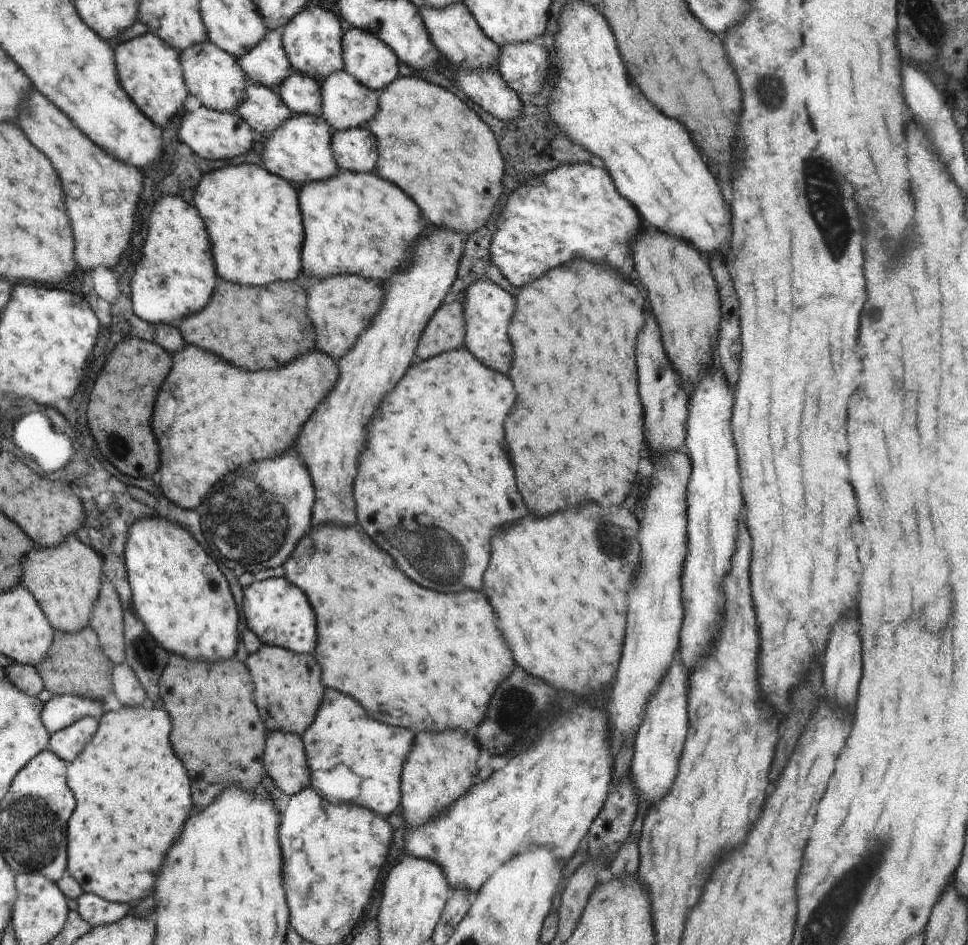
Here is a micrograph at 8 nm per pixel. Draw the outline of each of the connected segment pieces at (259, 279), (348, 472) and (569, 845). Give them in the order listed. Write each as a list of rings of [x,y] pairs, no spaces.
[[[255,164],[225,166],[200,176],[192,204],[207,226],[218,278],[263,287],[276,281],[296,281],[302,276],[303,220],[298,194],[286,179]]]
[[[440,227],[438,232],[434,230],[434,234],[426,234],[416,242],[418,262],[414,262],[406,274],[398,274],[398,278],[388,284],[390,292],[386,292],[384,310],[381,307],[357,344],[337,360],[337,386],[315,409],[301,430],[302,436],[296,452],[309,470],[316,488],[317,500],[312,516],[314,529],[326,524],[358,526],[353,484],[359,465],[358,458],[367,442],[366,428],[370,425],[370,418],[378,412],[382,398],[392,393],[396,382],[405,376],[404,372],[418,362],[416,344],[419,344],[424,326],[429,324],[430,316],[437,312],[436,308],[456,278],[464,237],[466,235]]]
[[[580,706],[564,722],[558,722],[558,726],[552,728],[528,754],[514,756],[504,768],[492,772],[486,782],[473,786],[448,813],[421,829],[407,831],[405,848],[416,858],[428,859],[441,866],[450,888],[464,889],[471,901],[498,868],[534,847],[550,849],[560,863],[566,864],[577,852],[612,788],[612,741],[609,740],[609,726],[606,728],[602,720],[604,716],[606,714],[596,708]]]

